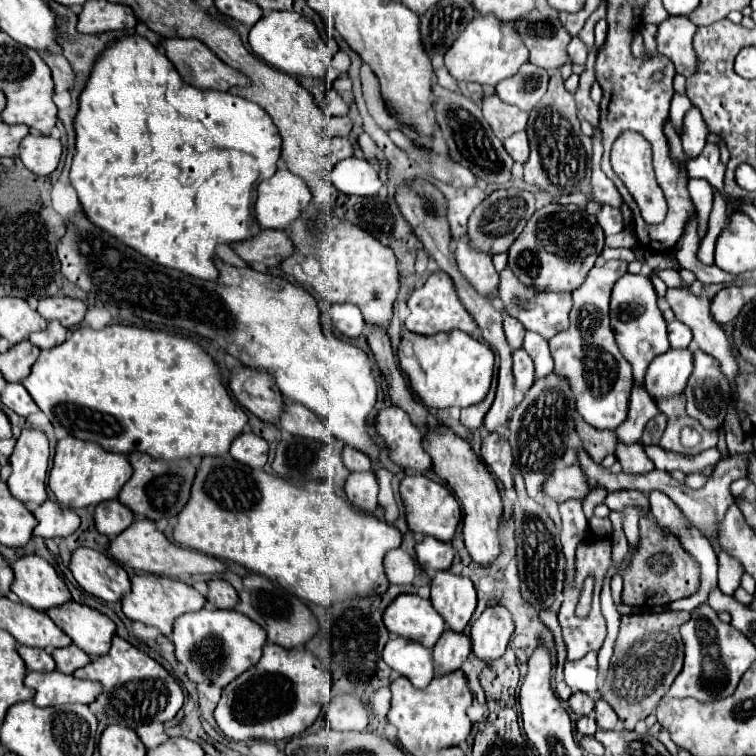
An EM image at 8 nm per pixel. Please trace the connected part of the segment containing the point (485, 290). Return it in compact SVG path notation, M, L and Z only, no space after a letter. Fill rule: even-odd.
M462 237L456 243L456 263L462 271L462 275L484 295L486 299L496 299L496 287L498 287L498 273L492 265L492 257L480 251L474 251L466 237Z

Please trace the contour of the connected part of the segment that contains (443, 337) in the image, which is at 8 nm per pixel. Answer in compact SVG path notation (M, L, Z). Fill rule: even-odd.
M404 331L398 359L412 389L428 407L470 407L480 403L490 389L494 353L488 345L464 331L452 331L450 335L438 333L432 337Z

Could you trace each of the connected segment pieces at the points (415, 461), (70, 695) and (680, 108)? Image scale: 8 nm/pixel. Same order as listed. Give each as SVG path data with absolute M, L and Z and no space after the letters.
M386 407L374 419L376 433L384 439L390 459L406 471L424 473L432 467L430 455L422 449L422 431L400 407Z
M60 671L28 673L24 685L36 691L34 703L38 707L56 707L64 703L90 705L102 691L100 683L96 681L82 681Z
M676 93L672 97L672 103L670 103L670 119L672 119L674 127L678 127L682 123L682 119L684 119L684 115L686 115L686 111L690 107L692 107L692 103L690 103L690 99L686 95L678 95Z

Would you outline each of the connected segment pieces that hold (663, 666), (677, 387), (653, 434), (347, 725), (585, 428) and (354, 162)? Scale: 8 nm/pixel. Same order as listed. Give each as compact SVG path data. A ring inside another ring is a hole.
M666 610L664 613L636 613L620 619L620 633L614 643L614 655L610 661L608 677L600 689L602 697L612 705L608 705L604 699L596 701L586 693L572 693L568 699L570 709L580 717L576 721L576 731L580 735L594 735L596 723L600 729L616 729L618 717L624 723L624 729L634 729L634 725L642 719L646 719L660 703L660 699L668 693L672 681L682 671L684 663L684 645L678 633L678 627L690 619L690 613L679 610ZM590 713L596 713L596 721L590 717Z
M670 349L658 355L646 371L646 391L652 399L672 397L684 391L692 373L692 351Z
M658 415L658 417L650 419L646 429L644 429L644 435L642 435L640 443L642 445L658 445L664 429L666 429L666 417L664 415Z
M338 695L326 711L326 721L334 731L364 731L368 725L368 713L358 697Z
M584 419L576 421L576 431L582 439L582 447L584 451L594 459L594 463L602 463L602 459L610 453L614 453L616 447L616 435L614 431L600 431L592 425L588 425Z
M350 157L340 161L332 171L332 183L338 191L346 195L376 195L382 187L378 171L366 161L358 157Z

